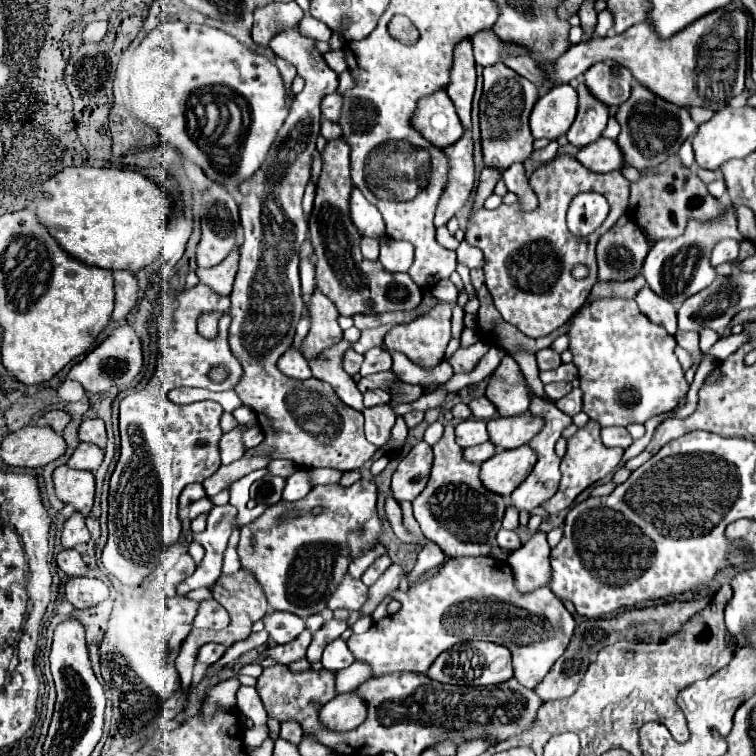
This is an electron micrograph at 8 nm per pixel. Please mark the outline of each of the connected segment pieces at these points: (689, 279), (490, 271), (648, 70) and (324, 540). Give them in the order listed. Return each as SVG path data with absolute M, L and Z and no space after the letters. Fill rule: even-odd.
M728 206L728 210L724 210L720 218L712 218L712 222L688 222L688 230L680 238L662 238L648 252L648 258L644 260L644 276L648 286L658 296L670 300L676 308L680 308L686 298L698 294L716 280L716 270L710 264L712 246L716 246L716 242L722 238L732 236L740 236L736 230L734 206Z
M556 156L552 162L534 170L530 186L540 202L536 210L522 212L518 204L498 206L496 210L480 208L468 222L466 240L484 252L486 286L502 318L514 324L522 334L540 338L564 326L588 300L596 284L596 242L604 230L626 214L630 182L620 170L594 174L572 156ZM578 192L598 192L610 204L606 222L588 236L574 236L566 228L566 210ZM574 264L586 264L590 268L588 278L574 280L570 274Z
M742 8L716 10L712 14L706 14L704 18L698 18L696 22L692 22L692 26L688 26L688 30L680 30L680 34L676 34L668 40L660 40L654 34L652 26L648 22L642 22L642 24L628 28L626 32L622 32L618 36L608 36L608 38L594 36L590 40L582 40L580 44L572 46L572 50L566 50L560 56L560 62L556 62L556 66L552 66L552 82L568 84L572 78L582 76L588 70L588 66L592 66L596 62L604 62L604 60L616 60L618 64L622 64L624 68L628 68L632 72L632 76L638 84L644 84L652 94L656 94L658 98L664 98L666 102L672 102L676 106L684 106L684 108L702 106L702 108L710 108L710 110L720 110L728 104L730 98L742 94L742 90L744 90L746 32L748 32L748 16Z
M358 480L350 488L342 488L340 484L316 486L296 504L278 502L258 520L244 526L240 530L238 554L242 568L258 578L274 610L292 612L306 620L326 610L326 602L340 584L350 560L380 542L380 528L374 482ZM314 506L322 508L318 516L310 512ZM290 510L300 510L302 514L284 518Z

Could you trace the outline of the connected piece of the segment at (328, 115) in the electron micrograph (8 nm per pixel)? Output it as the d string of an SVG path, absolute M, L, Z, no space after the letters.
M328 94L322 98L322 118L330 120L330 122L338 122L340 118L340 108L342 108L342 98L340 94Z

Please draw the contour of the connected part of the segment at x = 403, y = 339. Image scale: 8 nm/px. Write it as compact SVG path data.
M438 300L438 306L434 306L428 314L412 320L412 322L406 322L406 324L398 324L394 326L386 338L384 338L384 346L388 350L394 350L394 352L402 352L404 356L408 356L414 364L422 366L422 368L434 368L442 362L444 358L444 350L450 342L450 318L452 318L452 308L454 304L452 302L444 302L444 300Z

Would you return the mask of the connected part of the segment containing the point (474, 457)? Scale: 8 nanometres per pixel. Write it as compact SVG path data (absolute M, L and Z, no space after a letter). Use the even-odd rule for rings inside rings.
M484 442L484 444L480 444L480 446L466 448L466 450L464 450L464 460L474 462L474 464L482 464L482 462L486 462L488 458L492 458L494 452L496 452L494 444L492 444L492 442Z

